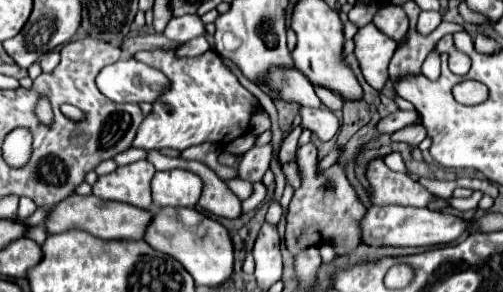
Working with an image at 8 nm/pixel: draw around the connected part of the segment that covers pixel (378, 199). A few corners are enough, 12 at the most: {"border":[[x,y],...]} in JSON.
{"border":[[368,163],[370,201],[428,207],[436,199],[418,181]]}

